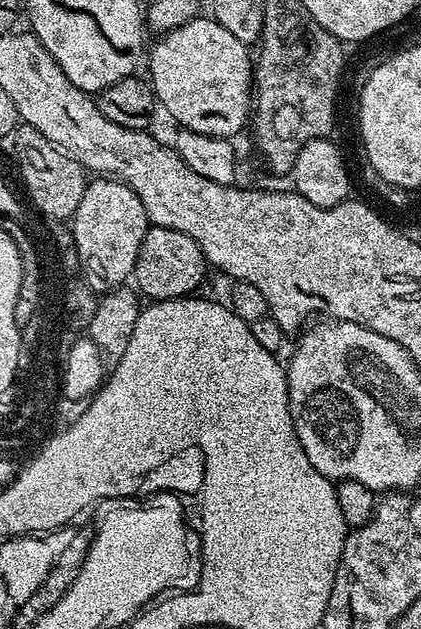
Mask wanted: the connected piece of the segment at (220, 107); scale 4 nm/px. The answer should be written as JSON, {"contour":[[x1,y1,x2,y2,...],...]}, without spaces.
{"contour":[[212,18,188,20,183,26,164,33,154,39,147,52,147,79,153,85,156,103,165,107,165,112,177,126,191,130,195,134,224,136,233,138,241,127,251,120,251,89,255,84,255,64,250,49,235,34,223,30,219,22]]}

